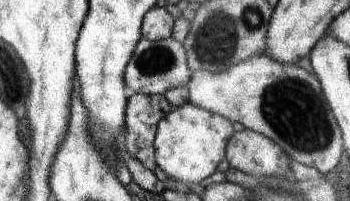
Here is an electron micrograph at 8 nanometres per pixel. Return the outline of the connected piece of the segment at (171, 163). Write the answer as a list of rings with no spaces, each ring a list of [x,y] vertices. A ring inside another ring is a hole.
[[[189,101],[184,105],[172,107],[170,112],[159,120],[154,137],[157,165],[172,180],[181,181],[185,184],[199,183],[216,171],[217,165],[225,157],[228,141],[234,133],[232,121]]]

